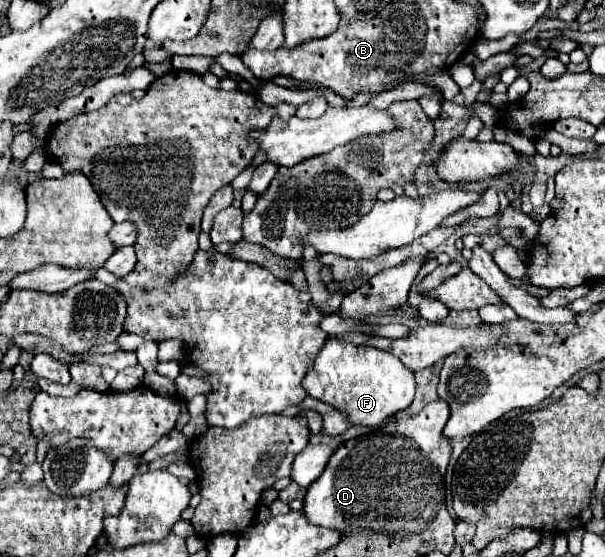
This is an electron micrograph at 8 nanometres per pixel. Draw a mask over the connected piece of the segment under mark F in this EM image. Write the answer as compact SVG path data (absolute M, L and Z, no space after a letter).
M328 338L308 368L302 388L308 396L338 408L352 426L380 426L388 416L406 410L414 398L414 374L392 354Z

